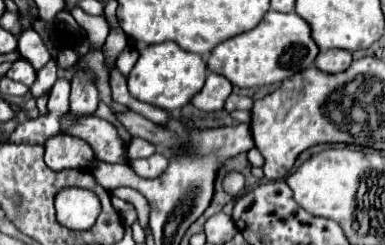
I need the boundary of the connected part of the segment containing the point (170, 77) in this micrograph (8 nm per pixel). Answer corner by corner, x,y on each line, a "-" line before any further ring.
164,41
160,45
146,45
144,49
140,49
140,57
128,75
128,89
138,101
174,113
182,109
204,87
204,79
206,63
200,55
184,51
172,41

